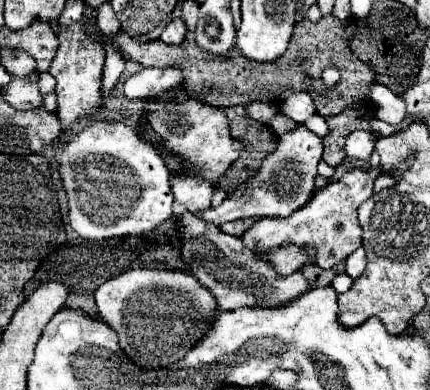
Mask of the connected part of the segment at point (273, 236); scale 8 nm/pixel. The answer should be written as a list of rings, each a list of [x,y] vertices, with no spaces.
[[[379,165],[377,169],[353,169],[353,171],[345,173],[337,183],[329,183],[323,189],[319,189],[301,209],[293,211],[289,217],[283,217],[283,219],[281,217],[263,217],[263,219],[255,221],[255,225],[241,235],[243,245],[247,249],[251,249],[253,253],[267,253],[267,251],[271,251],[275,247],[283,247],[283,245],[297,245],[299,249],[303,249],[307,245],[309,247],[313,245],[313,249],[315,249],[315,263],[319,267],[329,269],[329,267],[337,265],[341,259],[349,257],[349,253],[353,253],[357,247],[361,247],[361,233],[363,233],[363,229],[359,225],[359,219],[357,219],[357,209],[359,209],[359,205],[365,199],[369,199],[373,195],[373,181],[375,181],[375,177],[379,173],[387,173],[387,171]]]

